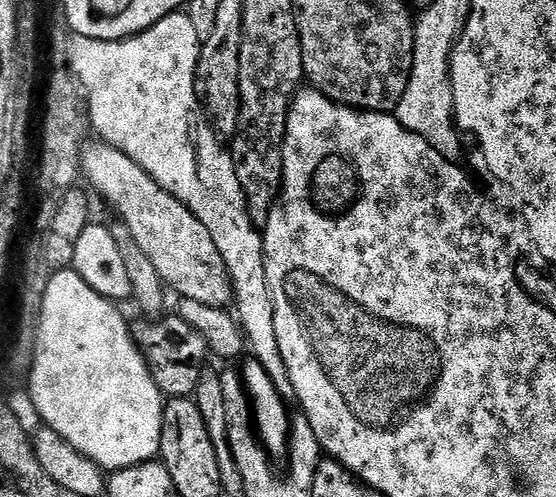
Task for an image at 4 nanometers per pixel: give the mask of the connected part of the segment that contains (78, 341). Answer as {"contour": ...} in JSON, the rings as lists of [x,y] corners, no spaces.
{"contour":[[[56,270],[48,276],[48,285],[44,293],[39,324],[36,329],[35,352],[32,356],[32,368],[26,375],[26,389],[33,398],[37,414],[47,427],[53,428],[66,442],[81,452],[86,458],[90,458],[97,466],[105,470],[117,468],[129,468],[155,461],[160,454],[160,435],[162,434],[162,414],[164,413],[165,397],[158,390],[154,378],[150,374],[148,364],[144,361],[144,355],[140,353],[135,342],[132,340],[129,321],[124,321],[124,316],[119,312],[117,305],[107,300],[102,294],[90,290],[86,282],[74,270]]]}

